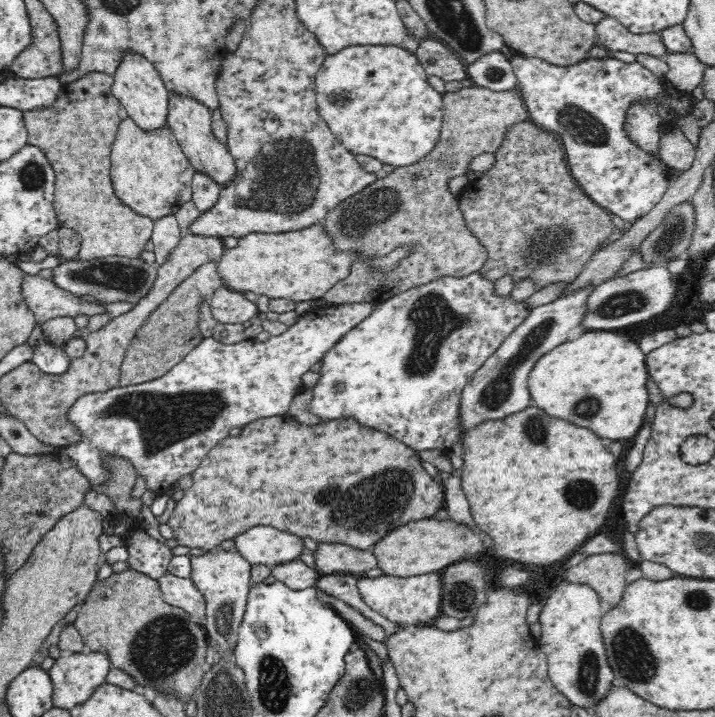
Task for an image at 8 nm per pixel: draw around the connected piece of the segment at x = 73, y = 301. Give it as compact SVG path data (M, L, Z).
M26 274L24 276L24 297L26 305L34 312L36 323L42 325L57 317L77 318L86 316L93 318L108 315L109 310L103 302L90 302L62 289L54 282L43 277Z

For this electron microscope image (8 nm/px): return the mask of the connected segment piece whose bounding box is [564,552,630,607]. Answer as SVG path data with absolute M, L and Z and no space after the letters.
M618 553L587 555L564 578L570 583L586 583L596 589L606 607L614 606L623 595L628 572L628 560Z

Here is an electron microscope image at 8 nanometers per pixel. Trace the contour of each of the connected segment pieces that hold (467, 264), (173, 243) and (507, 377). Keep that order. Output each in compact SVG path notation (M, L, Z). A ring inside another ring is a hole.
M476 86L463 88L455 93L447 92L443 96L444 118L442 120L442 134L436 148L424 156L420 162L410 166L398 167L364 191L350 196L326 214L322 223L323 231L332 239L334 249L342 253L356 253L356 261L351 264L351 271L347 277L339 280L329 288L322 298L332 304L348 304L360 302L374 302L379 305L392 296L398 296L406 290L430 284L438 278L466 278L484 266L488 258L484 247L478 239L464 225L464 217L458 209L458 198L448 190L448 182L467 172L468 163L480 154L495 154L500 150L506 132L520 122L530 121L529 112L521 97L519 88L494 92L489 88ZM401 247L408 247L410 252L402 258L396 267L389 271L371 268L368 262L373 259L388 257Z
M174 215L164 216L155 222L151 238L154 241L155 260L153 264L156 267L167 262L168 252L173 252L182 237L179 223Z
M594 286L590 288L584 288L584 290L578 290L570 296L564 296L564 298L558 298L548 304L541 305L534 309L530 309L530 314L520 326L516 327L503 341L502 344L481 364L481 367L472 375L472 378L468 380L466 386L463 388L462 394L459 400L459 421L460 428L458 428L458 440L454 443L451 448L447 451L453 468L458 471L464 463L463 460L463 438L467 435L468 431L478 426L487 420L498 420L503 419L504 416L520 412L528 406L533 404L530 389L528 388L528 378L530 378L530 372L534 370L536 362L548 354L550 350L554 350L556 346L564 344L568 340L568 330L570 328L580 328L580 320L584 316L585 300L590 294L590 291Z

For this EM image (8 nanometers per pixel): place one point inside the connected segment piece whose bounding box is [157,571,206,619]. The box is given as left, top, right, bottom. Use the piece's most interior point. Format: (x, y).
(182, 592)

